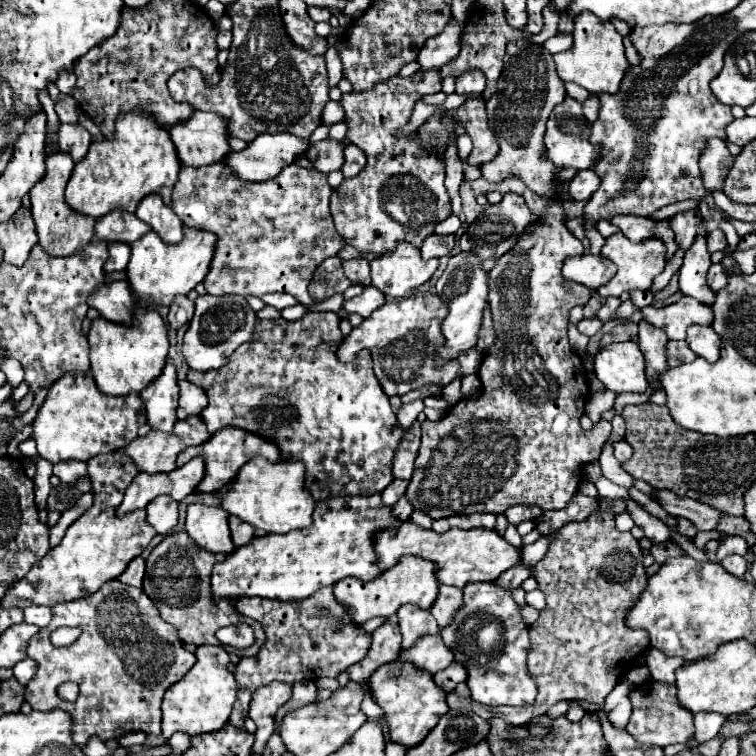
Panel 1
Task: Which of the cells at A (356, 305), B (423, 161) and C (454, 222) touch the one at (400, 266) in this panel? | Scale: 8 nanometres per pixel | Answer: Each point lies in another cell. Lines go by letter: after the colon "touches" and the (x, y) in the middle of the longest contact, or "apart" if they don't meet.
A: touches (379, 291)
B: touches (399, 242)
C: apart

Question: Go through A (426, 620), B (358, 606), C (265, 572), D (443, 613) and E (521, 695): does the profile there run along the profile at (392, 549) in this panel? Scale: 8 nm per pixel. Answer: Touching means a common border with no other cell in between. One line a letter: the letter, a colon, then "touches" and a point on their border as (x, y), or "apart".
A: apart
B: touches (419, 557)
C: touches (373, 544)
D: touches (450, 585)
E: touches (478, 581)

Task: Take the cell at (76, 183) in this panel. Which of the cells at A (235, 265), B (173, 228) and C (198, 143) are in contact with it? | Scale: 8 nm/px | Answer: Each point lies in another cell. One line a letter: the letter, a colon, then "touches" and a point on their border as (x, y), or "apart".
A: touches (174, 185)
B: touches (148, 195)
C: touches (174, 147)

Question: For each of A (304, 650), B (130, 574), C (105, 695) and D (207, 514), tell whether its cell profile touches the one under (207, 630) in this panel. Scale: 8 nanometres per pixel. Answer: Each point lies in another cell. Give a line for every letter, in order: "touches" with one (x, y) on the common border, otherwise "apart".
A: touches (238, 613)
B: touches (144, 573)
C: touches (160, 615)
D: touches (201, 547)

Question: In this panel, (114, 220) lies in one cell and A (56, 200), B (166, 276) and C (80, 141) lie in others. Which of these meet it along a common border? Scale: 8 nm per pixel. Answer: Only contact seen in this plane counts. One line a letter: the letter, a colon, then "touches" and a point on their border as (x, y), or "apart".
A: touches (93, 230)
B: touches (140, 237)
C: apart

